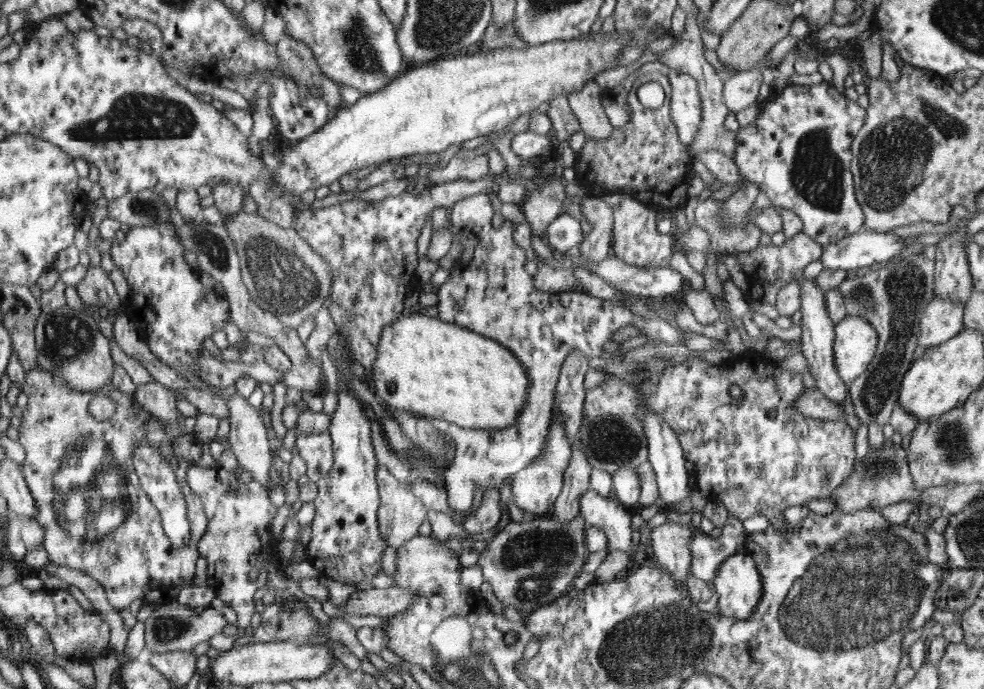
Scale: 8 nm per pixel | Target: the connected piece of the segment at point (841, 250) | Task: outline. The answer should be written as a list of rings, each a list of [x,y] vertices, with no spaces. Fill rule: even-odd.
[[[862,229],[823,247],[819,260],[825,269],[847,271],[870,266],[873,262],[885,264],[902,254],[904,249],[904,239],[894,232],[878,233]]]

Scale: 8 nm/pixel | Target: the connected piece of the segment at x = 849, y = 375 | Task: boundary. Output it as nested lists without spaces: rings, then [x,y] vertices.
[[[846,314],[834,327],[834,361],[838,376],[849,385],[868,368],[878,346],[878,332],[864,318]]]

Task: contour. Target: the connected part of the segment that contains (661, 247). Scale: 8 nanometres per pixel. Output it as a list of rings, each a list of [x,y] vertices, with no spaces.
[[[624,193],[612,194],[607,197],[612,204],[615,214],[615,229],[613,230],[614,242],[612,247],[616,256],[624,259],[631,265],[638,267],[666,267],[672,255],[681,249],[674,236],[662,235],[657,230],[657,211],[654,208],[644,206],[640,201],[624,195]]]

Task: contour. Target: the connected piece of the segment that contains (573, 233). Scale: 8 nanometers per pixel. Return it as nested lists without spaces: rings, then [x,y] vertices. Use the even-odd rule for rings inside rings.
[[[561,213],[548,226],[545,237],[546,243],[560,256],[567,252],[576,251],[583,242],[582,224],[578,218],[568,213]]]

